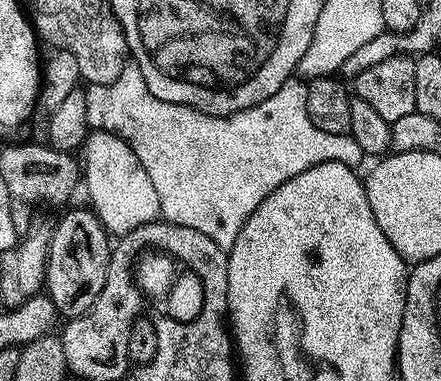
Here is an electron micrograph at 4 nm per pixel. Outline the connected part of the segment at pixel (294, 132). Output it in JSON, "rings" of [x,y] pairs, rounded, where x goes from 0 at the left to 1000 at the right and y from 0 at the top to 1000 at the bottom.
{"rings":[[[290,163],[259,215],[197,223],[195,310],[202,339],[236,339],[293,378],[349,478],[363,567],[374,580],[449,604],[494,646],[524,656],[567,562],[576,562],[599,522],[651,472],[730,425],[764,420],[814,444],[816,428],[830,420],[830,402],[816,391],[812,373],[803,373],[798,354],[748,352],[712,331],[694,289],[696,244],[696,218],[664,205],[637,226],[630,247],[603,257],[603,268],[546,294],[524,294],[517,304],[478,304],[420,273],[349,257],[331,226],[331,205],[322,205],[317,176],[306,163]]]}

